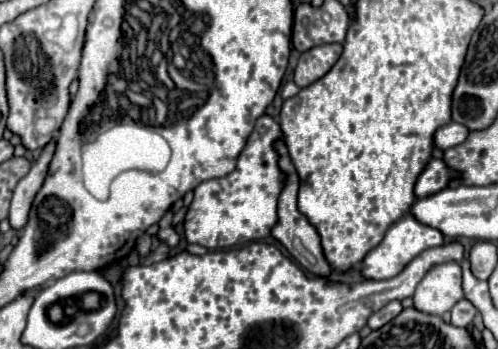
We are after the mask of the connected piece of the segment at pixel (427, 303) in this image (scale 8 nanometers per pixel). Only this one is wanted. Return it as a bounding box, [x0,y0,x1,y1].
[413,262,463,314]

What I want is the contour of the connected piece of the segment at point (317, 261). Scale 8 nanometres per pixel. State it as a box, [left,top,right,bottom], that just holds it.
[271,140,331,276]

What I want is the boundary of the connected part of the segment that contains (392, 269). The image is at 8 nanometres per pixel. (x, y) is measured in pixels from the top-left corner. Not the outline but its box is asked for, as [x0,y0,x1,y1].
[361,214,445,280]

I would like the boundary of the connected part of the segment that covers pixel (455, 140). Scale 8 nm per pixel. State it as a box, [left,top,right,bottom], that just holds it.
[435,122,469,150]

